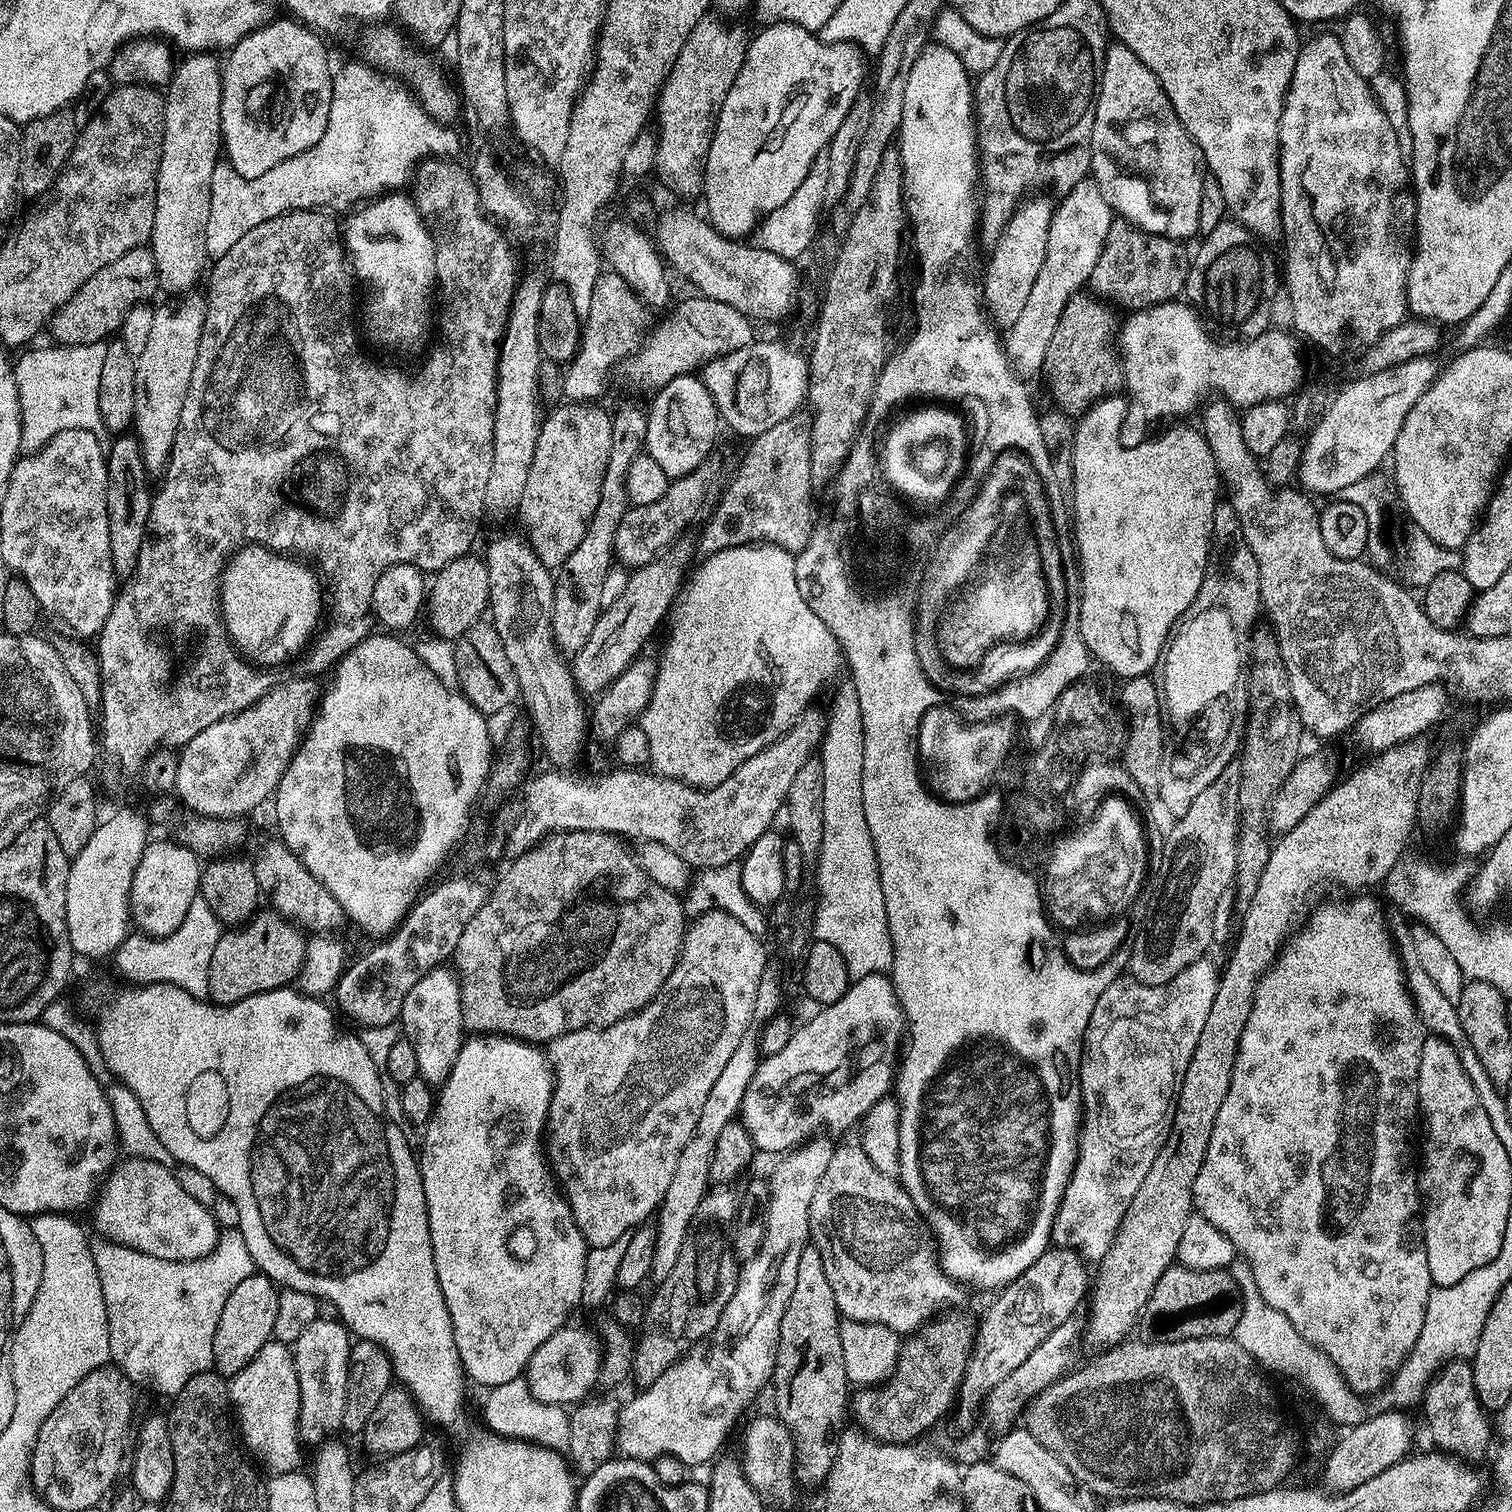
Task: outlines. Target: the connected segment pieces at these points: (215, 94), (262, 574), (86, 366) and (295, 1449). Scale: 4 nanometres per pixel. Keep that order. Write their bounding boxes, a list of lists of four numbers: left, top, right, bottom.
[[150,54,222,293],[218,542,326,666],[14,340,108,453],[228,1338,302,1473]]

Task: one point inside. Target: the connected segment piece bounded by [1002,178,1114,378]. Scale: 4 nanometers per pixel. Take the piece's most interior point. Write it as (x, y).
(1077, 235)

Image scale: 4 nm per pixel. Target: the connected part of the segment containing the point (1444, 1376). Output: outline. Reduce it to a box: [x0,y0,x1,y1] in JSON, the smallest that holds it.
[1423,1359,1494,1464]

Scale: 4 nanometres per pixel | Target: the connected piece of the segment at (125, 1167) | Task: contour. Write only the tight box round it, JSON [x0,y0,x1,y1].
[92,1158,218,1260]

